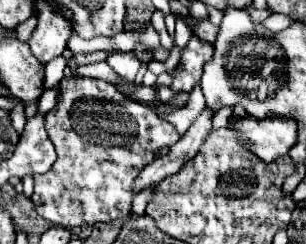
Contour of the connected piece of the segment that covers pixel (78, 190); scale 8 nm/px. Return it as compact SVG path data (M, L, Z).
M101 82L101 90L95 86L89 98L83 100L83 104L61 110L55 108L47 114L47 132L51 142L57 150L57 162L51 166L47 174L35 176L35 192L31 196L35 210L41 218L63 226L63 228L75 228L83 224L97 224L97 222L111 222L115 218L125 218L131 214L131 202L133 202L133 180L137 174L153 162L155 152L161 146L173 146L181 136L177 130L158 117L158 115L147 106L139 106L133 100L127 100L119 92L115 92L115 86Z

